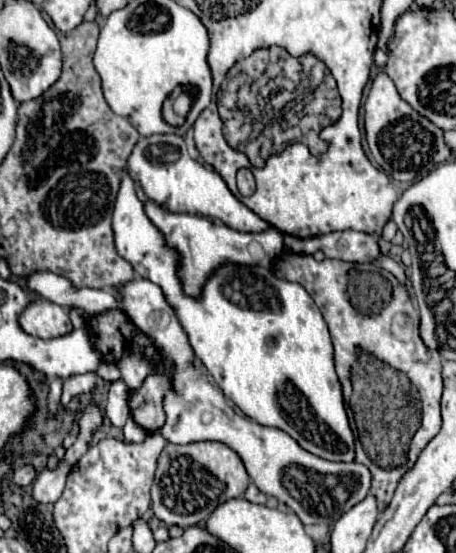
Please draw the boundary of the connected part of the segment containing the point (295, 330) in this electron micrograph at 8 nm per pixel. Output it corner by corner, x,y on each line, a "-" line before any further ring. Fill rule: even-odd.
124,176
120,184
112,216
112,230
116,252
132,264
136,274
156,282
162,288
166,300
176,310
184,332
188,334
196,358
206,366
226,398
230,398
246,416
260,422
262,426
274,426
288,432
304,450
312,452
314,456
334,462
354,460
354,434
344,410
342,386
334,370
334,348
328,326
318,306
300,284
280,280
268,268
228,264
208,278
198,300
184,298
180,280
176,278
180,258
172,248
166,246
160,230
148,220
142,202
136,198
134,182
128,176

